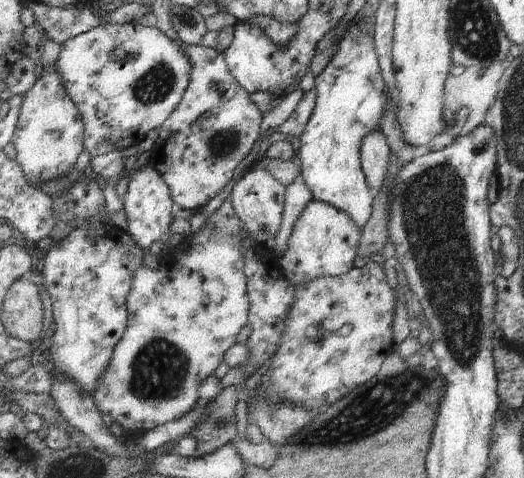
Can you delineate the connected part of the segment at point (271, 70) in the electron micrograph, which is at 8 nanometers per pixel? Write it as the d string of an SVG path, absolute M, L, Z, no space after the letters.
M238 21L235 24L234 40L225 50L224 56L230 65L231 73L248 92L268 91L269 94L277 96L287 75L287 51L289 44L279 45L263 28Z

